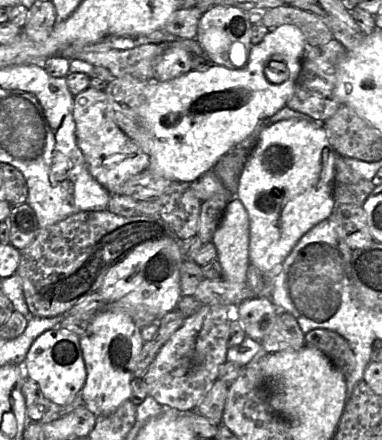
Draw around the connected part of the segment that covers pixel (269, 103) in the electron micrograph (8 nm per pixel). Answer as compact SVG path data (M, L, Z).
M284 24L270 29L260 43L252 45L248 60L241 68L210 64L205 70L190 70L168 81L149 82L145 88L145 100L138 108L144 122L140 148L150 157L148 169L172 182L186 183L212 171L225 154L286 105L301 74L305 47L306 41L300 29Z

